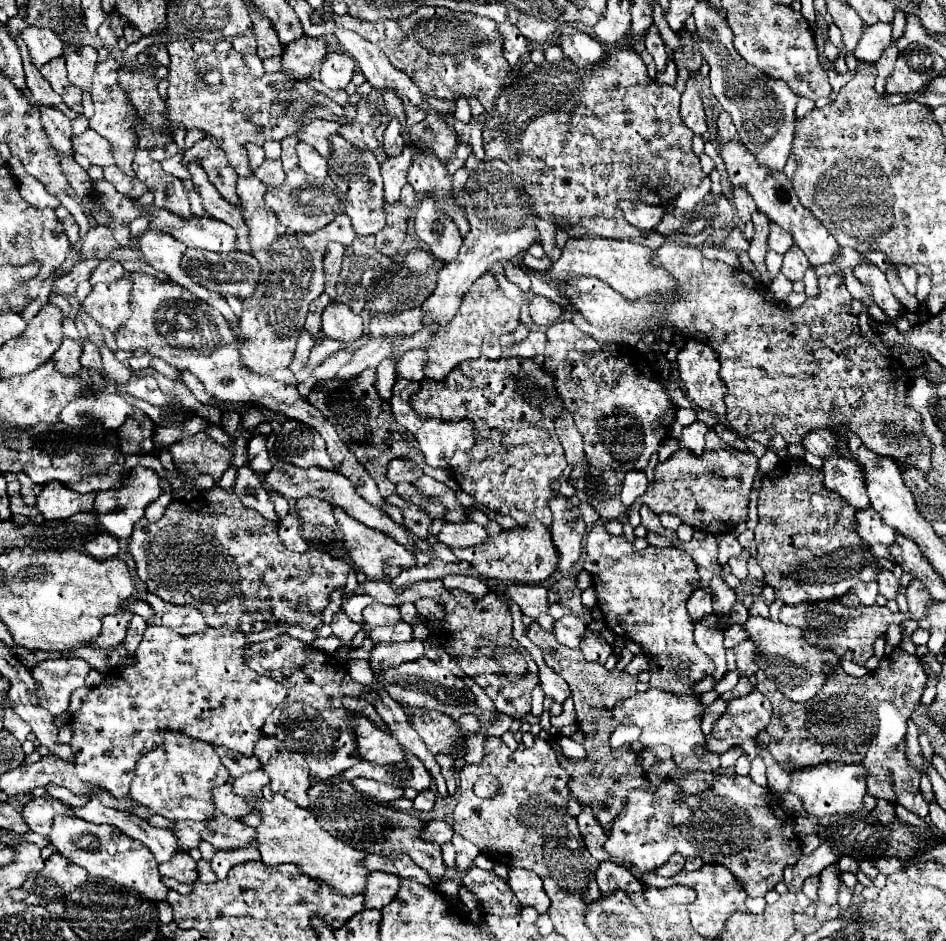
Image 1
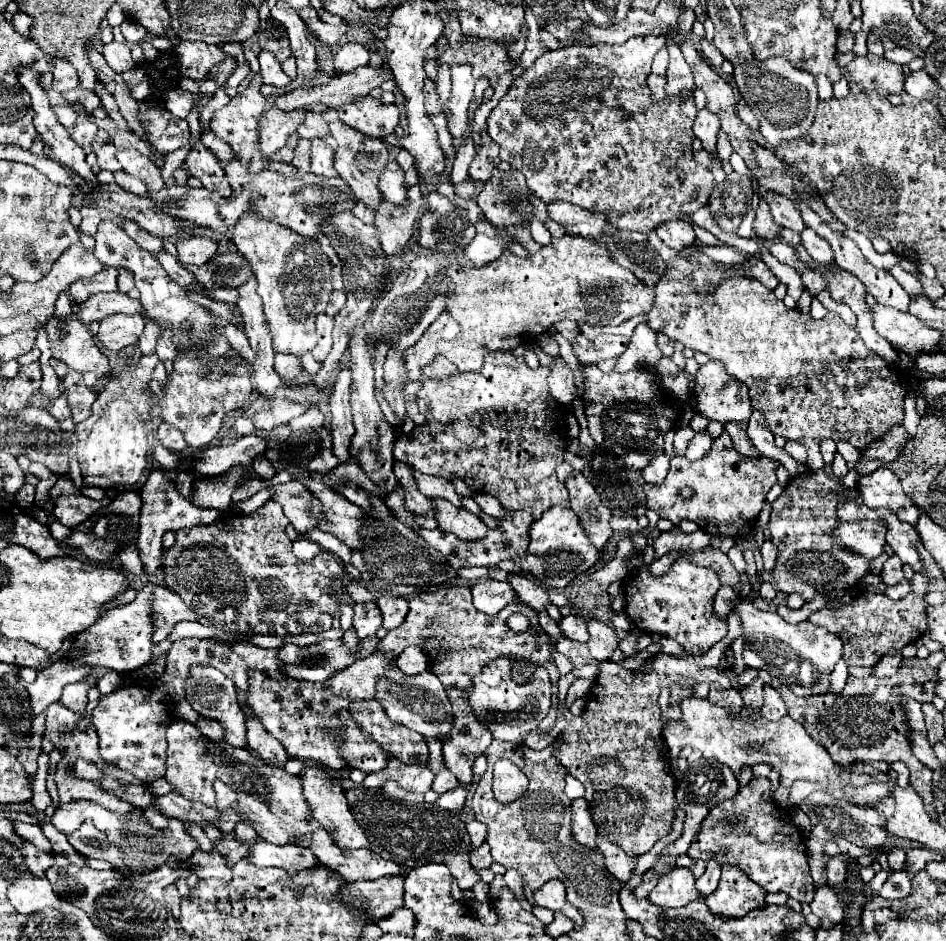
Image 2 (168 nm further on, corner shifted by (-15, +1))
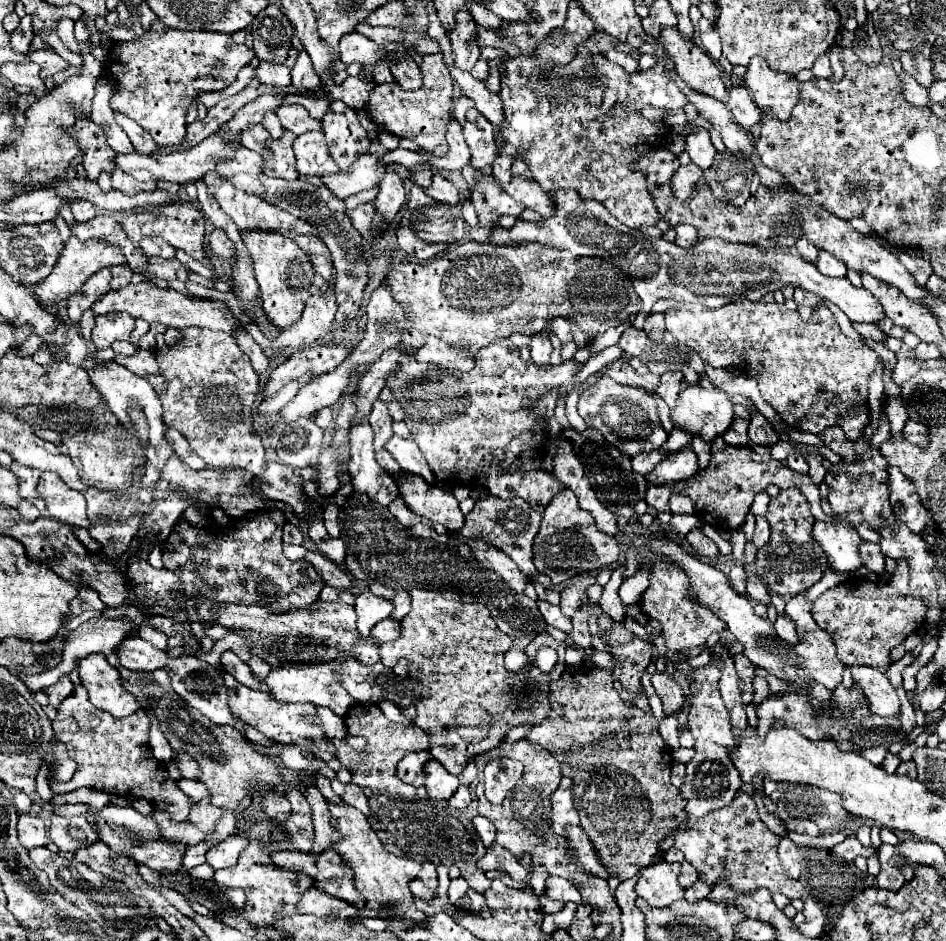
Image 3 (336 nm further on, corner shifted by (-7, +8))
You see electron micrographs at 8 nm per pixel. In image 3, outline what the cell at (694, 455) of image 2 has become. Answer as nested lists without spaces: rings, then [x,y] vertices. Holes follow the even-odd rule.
[[[685,446],[673,454],[667,456],[661,464],[655,466],[655,472],[651,472],[647,478],[651,482],[675,482],[685,480],[687,476],[693,476],[697,472],[699,460],[691,446]]]

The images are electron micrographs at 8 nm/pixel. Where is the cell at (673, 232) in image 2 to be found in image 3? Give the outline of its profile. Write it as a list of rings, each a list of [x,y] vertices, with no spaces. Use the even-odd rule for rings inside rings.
[[[677,224],[675,226],[675,232],[677,232],[677,238],[675,238],[675,244],[677,246],[687,248],[687,246],[691,246],[697,240],[697,232],[689,224]]]

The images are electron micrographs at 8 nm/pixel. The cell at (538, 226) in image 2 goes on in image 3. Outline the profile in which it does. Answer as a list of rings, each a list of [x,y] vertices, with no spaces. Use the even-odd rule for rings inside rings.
[[[494,177],[493,182],[489,182],[489,180],[477,182],[477,186],[471,192],[471,200],[473,200],[473,206],[479,216],[479,224],[475,228],[471,228],[471,238],[475,242],[487,242],[487,236],[491,234],[491,228],[497,226],[499,216],[518,217],[524,210],[522,204],[499,188]]]

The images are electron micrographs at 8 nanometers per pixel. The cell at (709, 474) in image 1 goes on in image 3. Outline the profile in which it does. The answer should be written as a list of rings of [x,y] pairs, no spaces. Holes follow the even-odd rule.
[[[717,436],[711,444],[711,462],[705,470],[699,470],[695,476],[675,482],[675,484],[653,484],[647,482],[647,490],[645,490],[645,502],[649,506],[653,506],[655,510],[667,510],[669,506],[669,496],[673,492],[683,492],[687,494],[693,502],[695,502],[695,514],[715,526],[715,530],[723,532],[723,530],[737,530],[743,522],[745,516],[753,504],[753,496],[757,492],[763,492],[769,484],[775,484],[779,488],[789,488],[791,484],[795,484],[797,488],[801,488],[803,496],[809,500],[811,504],[811,514],[817,520],[829,520],[829,516],[825,516],[825,512],[821,510],[821,498],[819,498],[819,488],[811,482],[811,478],[805,474],[797,474],[791,468],[783,466],[779,460],[767,456],[767,454],[757,454],[751,448],[735,448],[725,444],[725,440],[721,436]]]

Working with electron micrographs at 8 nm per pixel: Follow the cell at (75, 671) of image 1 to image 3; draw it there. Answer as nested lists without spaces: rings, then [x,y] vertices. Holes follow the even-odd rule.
[[[63,676],[63,680],[59,680],[53,686],[47,686],[43,692],[49,696],[49,704],[51,706],[59,706],[71,692],[73,692],[73,682],[69,680],[69,676]]]

